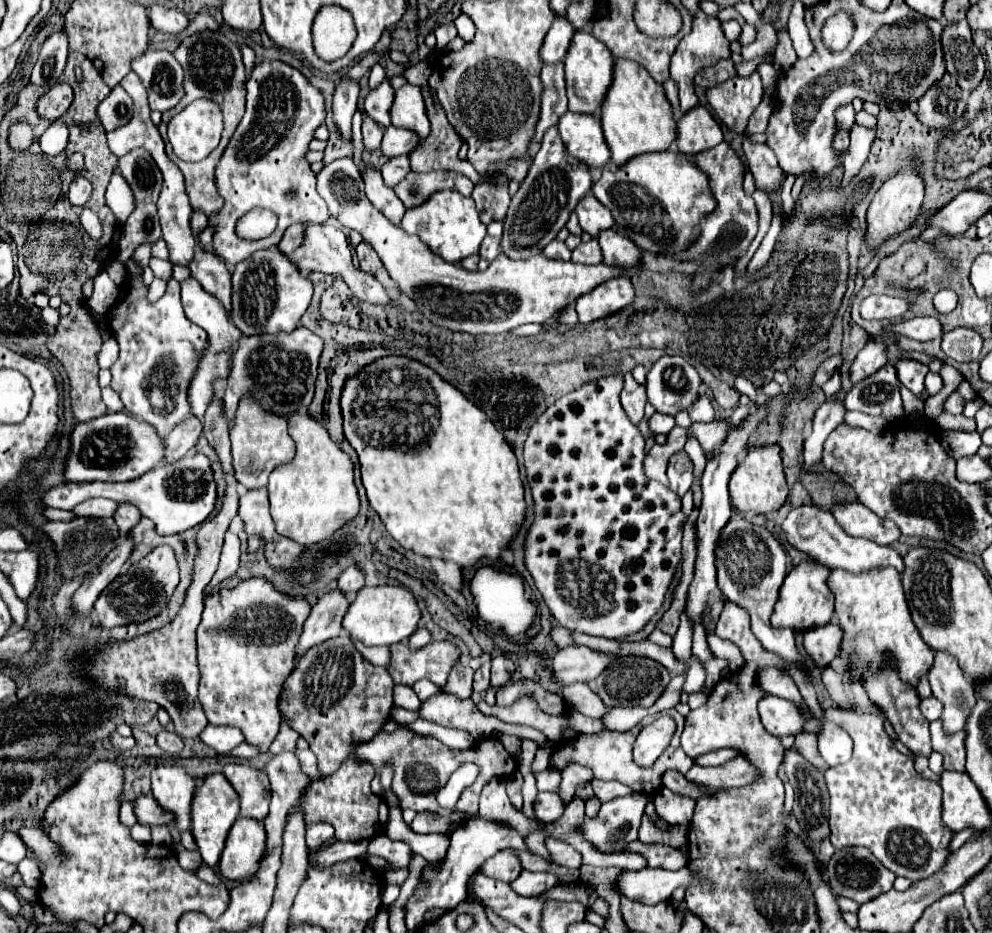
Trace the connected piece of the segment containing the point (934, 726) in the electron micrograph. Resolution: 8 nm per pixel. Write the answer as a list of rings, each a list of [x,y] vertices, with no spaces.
[[[940,720],[929,724],[932,749],[946,757],[946,769],[948,771],[960,771],[962,773],[964,763],[966,763],[966,745],[964,745],[966,731],[956,733],[956,735],[948,735],[942,728]]]

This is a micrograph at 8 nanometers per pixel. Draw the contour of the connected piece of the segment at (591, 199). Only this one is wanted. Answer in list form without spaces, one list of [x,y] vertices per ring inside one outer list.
[[[590,193],[578,201],[574,211],[580,219],[582,231],[590,233],[592,237],[596,237],[602,229],[610,229],[614,225],[614,219],[612,219],[610,211],[602,203],[598,203],[598,199]]]

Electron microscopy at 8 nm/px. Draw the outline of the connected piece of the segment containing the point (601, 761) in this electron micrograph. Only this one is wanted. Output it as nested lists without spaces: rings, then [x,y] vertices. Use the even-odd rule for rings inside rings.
[[[668,709],[666,715],[670,715],[674,721],[676,721],[676,733],[672,737],[672,743],[666,747],[666,751],[658,757],[658,761],[650,767],[650,769],[642,769],[638,767],[633,760],[632,750],[634,747],[634,741],[642,729],[642,725],[636,725],[634,729],[626,731],[626,733],[618,733],[618,731],[606,731],[606,733],[600,733],[600,735],[578,735],[574,739],[568,739],[568,741],[562,741],[560,747],[556,747],[550,755],[550,767],[556,769],[556,771],[564,771],[568,765],[582,765],[582,767],[588,767],[592,769],[592,779],[598,779],[598,781],[618,781],[626,787],[630,787],[632,791],[636,793],[644,793],[644,795],[654,795],[662,789],[662,775],[666,771],[678,771],[685,775],[690,767],[692,767],[692,759],[682,751],[680,747],[680,733],[682,733],[682,727],[684,727],[684,717],[676,711],[676,709]]]

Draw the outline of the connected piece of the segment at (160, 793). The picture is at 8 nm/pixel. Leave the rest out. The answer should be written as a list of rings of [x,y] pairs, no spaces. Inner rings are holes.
[[[160,765],[152,771],[152,793],[158,805],[174,815],[180,833],[190,829],[190,803],[196,783],[182,767]]]

